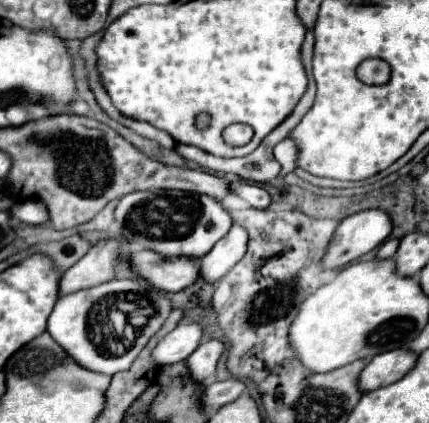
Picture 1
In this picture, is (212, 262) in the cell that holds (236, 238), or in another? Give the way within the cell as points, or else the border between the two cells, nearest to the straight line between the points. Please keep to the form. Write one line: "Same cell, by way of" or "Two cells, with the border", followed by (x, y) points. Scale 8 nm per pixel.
Same cell, by way of (224, 252)

